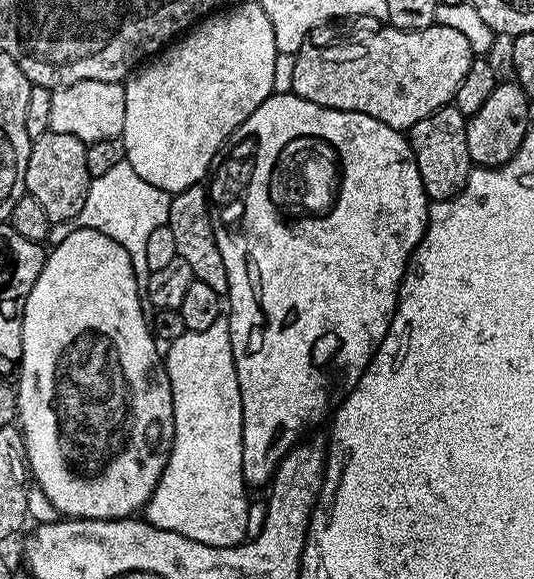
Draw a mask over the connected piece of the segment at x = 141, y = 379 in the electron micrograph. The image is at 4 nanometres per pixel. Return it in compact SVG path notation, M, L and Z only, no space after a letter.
M82 227L73 233L69 233L69 237L65 237L65 241L61 241L61 245L51 247L45 265L41 269L41 277L37 277L37 285L33 285L33 289L29 293L29 297L25 301L25 309L23 310L23 360L19 362L19 370L17 372L17 394L19 397L19 413L17 416L18 426L23 433L23 444L27 450L27 465L30 474L37 482L38 490L45 493L45 497L54 505L56 512L60 516L69 519L126 519L134 516L136 513L142 512L146 508L147 503L151 499L153 489L159 484L161 473L167 464L167 454L171 451L171 439L175 436L175 418L173 417L173 389L169 385L169 377L167 376L167 368L161 362L161 351L158 351L157 340L153 334L152 328L149 326L149 319L143 316L144 300L141 298L141 283L135 280L135 267L133 264L133 256L122 247L117 241L113 241L113 237L109 237L105 233L101 233L97 229L89 229Z

